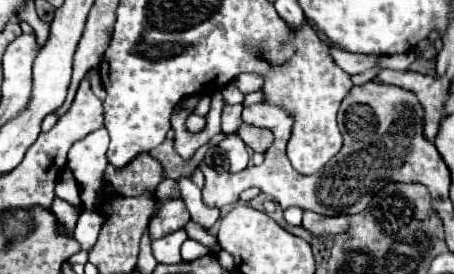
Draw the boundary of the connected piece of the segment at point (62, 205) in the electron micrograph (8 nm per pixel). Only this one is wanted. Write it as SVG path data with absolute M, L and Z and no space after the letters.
M55 198L55 202L53 202L53 214L55 214L57 220L63 222L69 230L75 230L75 222L77 222L77 218L79 218L79 212L77 212L71 204Z

